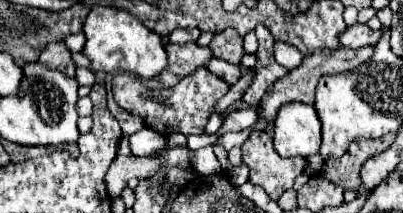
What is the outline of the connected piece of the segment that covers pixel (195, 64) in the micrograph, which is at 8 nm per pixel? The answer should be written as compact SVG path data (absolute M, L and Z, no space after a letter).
M183 43L183 45L165 45L167 51L167 67L153 77L153 81L145 81L151 91L159 91L165 87L175 87L179 79L193 73L195 69L203 67L213 55L209 47L199 47L197 43Z

